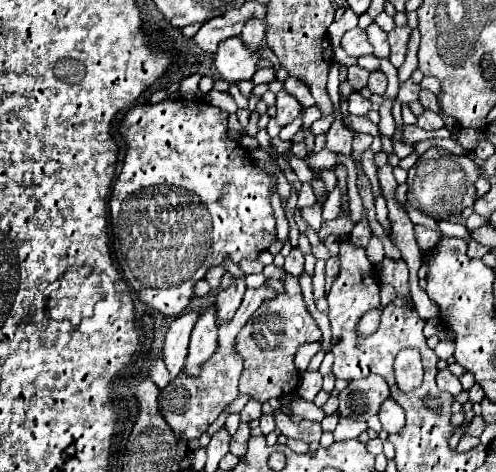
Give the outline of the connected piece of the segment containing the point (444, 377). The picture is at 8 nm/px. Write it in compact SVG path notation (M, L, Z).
M445 368L445 370L439 370L439 374L437 374L437 386L439 386L443 392L449 392L451 396L457 396L457 394L463 390L459 378L453 376L447 368Z

